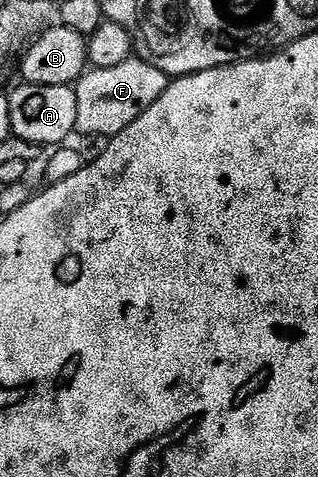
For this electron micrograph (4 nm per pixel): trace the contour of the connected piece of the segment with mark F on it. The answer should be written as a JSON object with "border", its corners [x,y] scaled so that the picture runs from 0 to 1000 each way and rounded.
{"border":[[[418,122],[384,130],[384,138],[289,143],[239,170],[233,182],[245,205],[245,256],[239,277],[264,285],[368,285],[421,247],[434,247],[503,199],[528,187],[535,161],[497,138],[456,126]]]}

